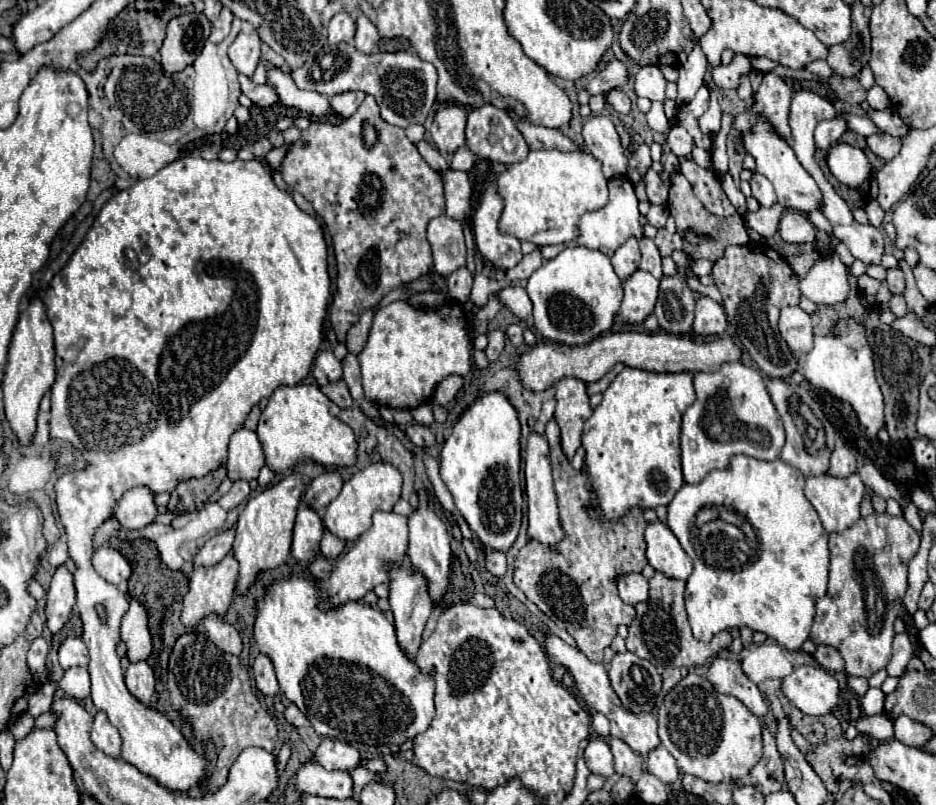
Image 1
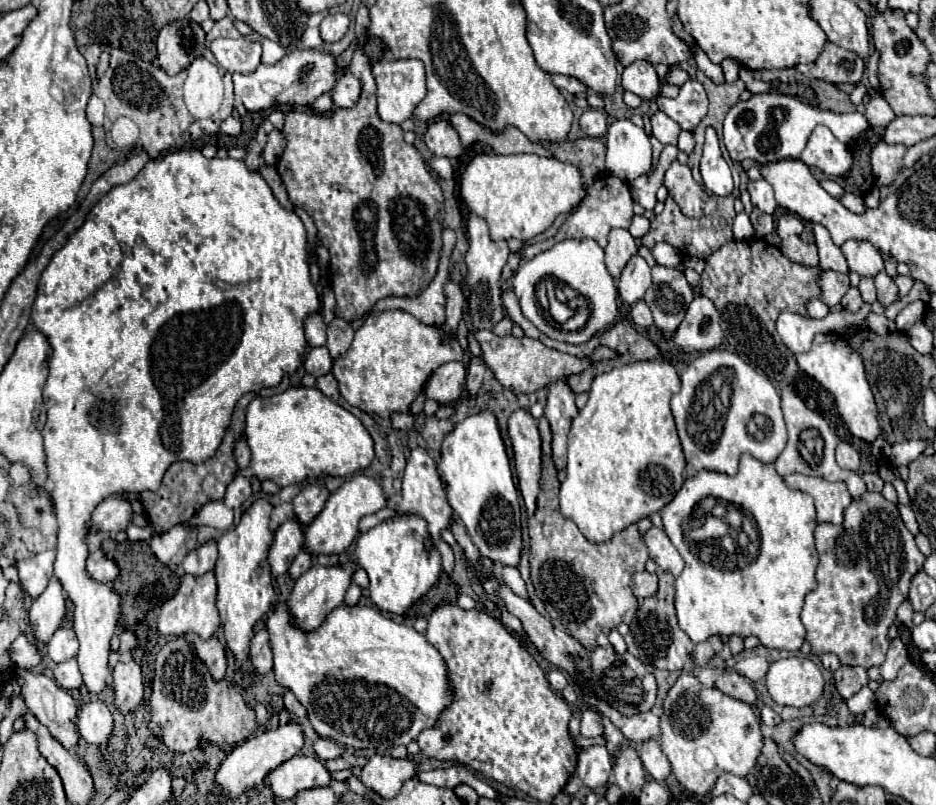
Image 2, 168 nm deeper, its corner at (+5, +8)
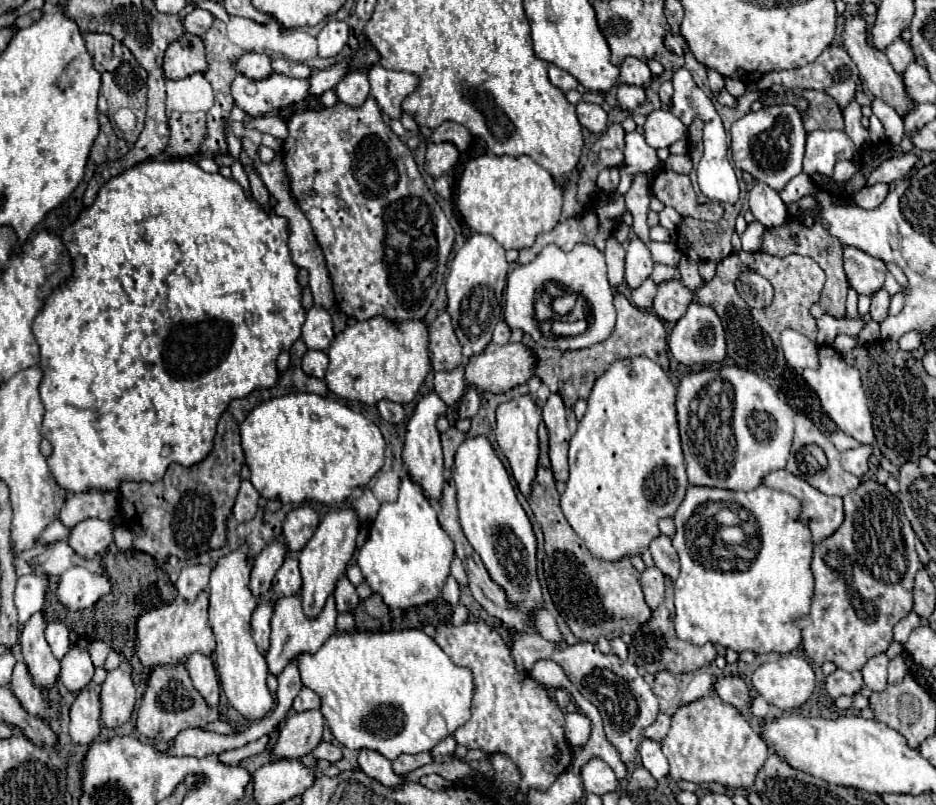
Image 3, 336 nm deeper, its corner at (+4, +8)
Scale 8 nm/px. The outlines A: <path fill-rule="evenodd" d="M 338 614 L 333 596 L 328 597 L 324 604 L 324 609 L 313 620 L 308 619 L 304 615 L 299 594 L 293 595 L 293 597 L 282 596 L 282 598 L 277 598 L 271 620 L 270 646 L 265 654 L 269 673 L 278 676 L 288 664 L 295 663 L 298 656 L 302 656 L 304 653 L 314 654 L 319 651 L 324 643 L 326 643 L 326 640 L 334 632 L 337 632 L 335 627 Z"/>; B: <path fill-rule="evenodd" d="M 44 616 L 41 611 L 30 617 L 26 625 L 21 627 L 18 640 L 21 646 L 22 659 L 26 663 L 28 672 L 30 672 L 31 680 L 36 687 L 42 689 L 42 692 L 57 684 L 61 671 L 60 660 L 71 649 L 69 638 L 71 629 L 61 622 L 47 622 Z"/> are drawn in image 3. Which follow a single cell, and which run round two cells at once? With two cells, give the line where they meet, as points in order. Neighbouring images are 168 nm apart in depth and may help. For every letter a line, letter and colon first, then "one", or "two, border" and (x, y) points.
A: one
B: two, border (47, 622), (43, 628), (44, 638), (50, 651), (59, 660)

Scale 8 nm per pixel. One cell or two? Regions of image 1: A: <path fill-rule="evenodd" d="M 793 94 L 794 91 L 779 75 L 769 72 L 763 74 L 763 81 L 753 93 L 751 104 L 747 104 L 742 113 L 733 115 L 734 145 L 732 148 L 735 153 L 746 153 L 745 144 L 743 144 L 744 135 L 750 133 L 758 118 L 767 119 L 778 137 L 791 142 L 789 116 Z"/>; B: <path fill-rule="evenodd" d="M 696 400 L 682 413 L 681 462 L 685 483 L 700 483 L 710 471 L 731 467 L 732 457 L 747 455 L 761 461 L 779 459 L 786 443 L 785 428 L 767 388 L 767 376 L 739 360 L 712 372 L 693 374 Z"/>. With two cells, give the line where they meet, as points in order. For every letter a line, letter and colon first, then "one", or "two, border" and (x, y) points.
A: one
B: one

